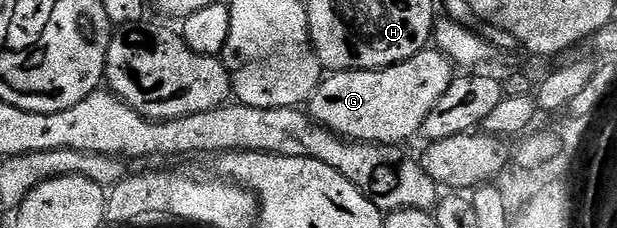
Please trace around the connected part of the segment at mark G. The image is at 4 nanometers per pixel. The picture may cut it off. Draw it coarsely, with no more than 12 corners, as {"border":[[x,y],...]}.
{"border":[[435,47],[326,76],[307,113],[346,141],[420,134],[455,69]]}

